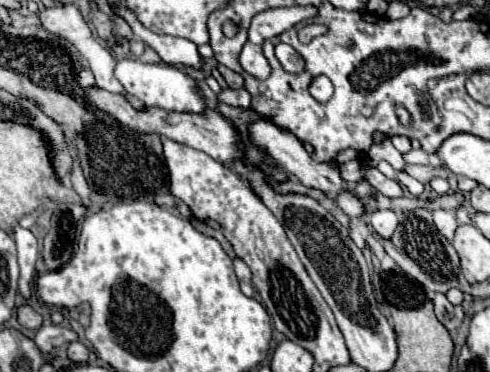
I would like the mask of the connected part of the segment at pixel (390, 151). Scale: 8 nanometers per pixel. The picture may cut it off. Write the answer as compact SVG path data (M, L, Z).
M384 138L380 144L378 144L378 148L370 148L370 152L368 152L368 162L374 166L376 162L380 162L380 160L386 160L392 168L396 168L396 170L402 170L404 168L404 158L402 158L402 154L392 146L392 140L390 138Z

